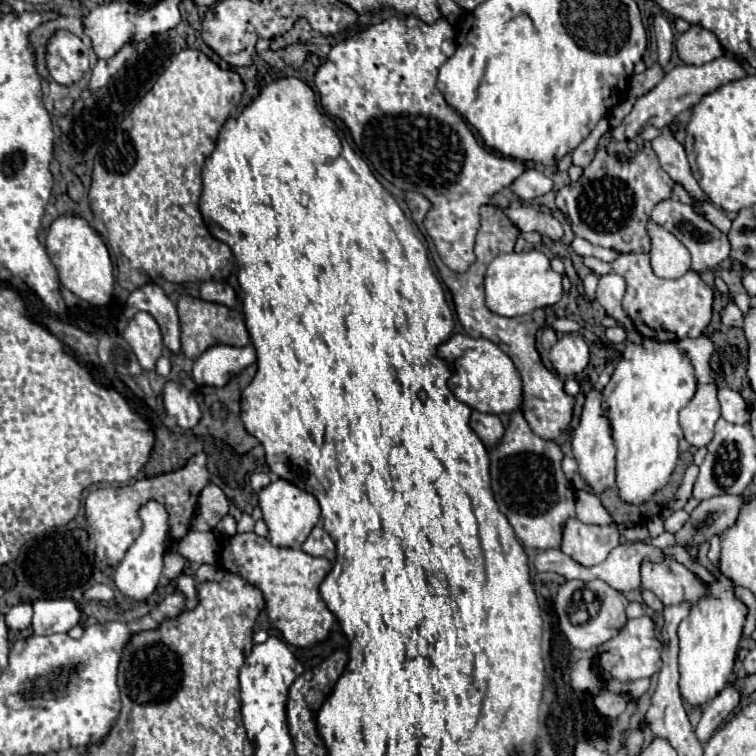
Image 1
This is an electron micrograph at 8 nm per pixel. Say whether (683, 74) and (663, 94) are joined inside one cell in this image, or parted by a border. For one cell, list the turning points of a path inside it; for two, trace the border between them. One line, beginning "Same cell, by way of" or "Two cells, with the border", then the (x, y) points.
Same cell, by way of (678, 91)

